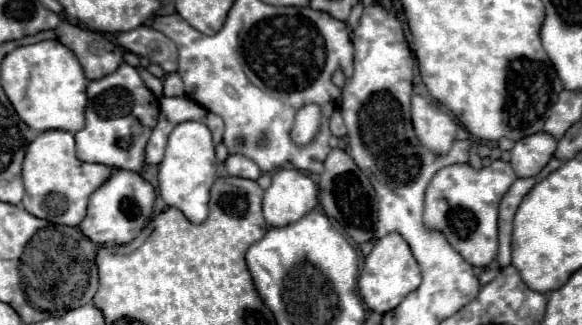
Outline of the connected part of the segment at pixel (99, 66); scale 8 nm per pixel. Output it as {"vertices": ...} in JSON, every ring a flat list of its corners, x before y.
{"vertices":[[63,20,55,30,29,36,29,44,41,40,57,40,73,50,83,64,85,76,89,80,99,80,107,74,113,74,123,64,123,50,115,46,109,38,91,30,83,30,67,20]]}

